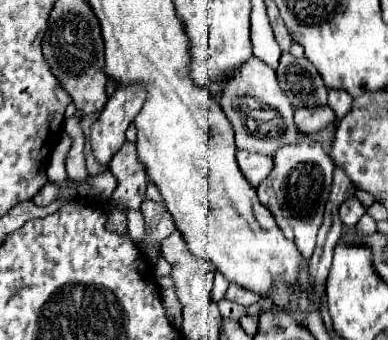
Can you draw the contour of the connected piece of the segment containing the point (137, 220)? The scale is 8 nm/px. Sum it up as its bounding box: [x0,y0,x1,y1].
[126,210,146,244]

